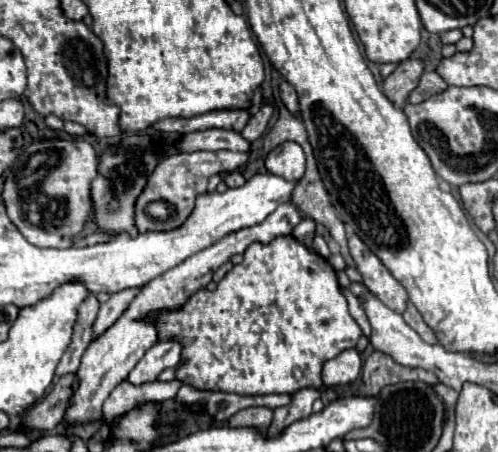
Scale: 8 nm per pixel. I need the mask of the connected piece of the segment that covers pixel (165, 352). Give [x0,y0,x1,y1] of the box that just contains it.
[128,340,182,384]

